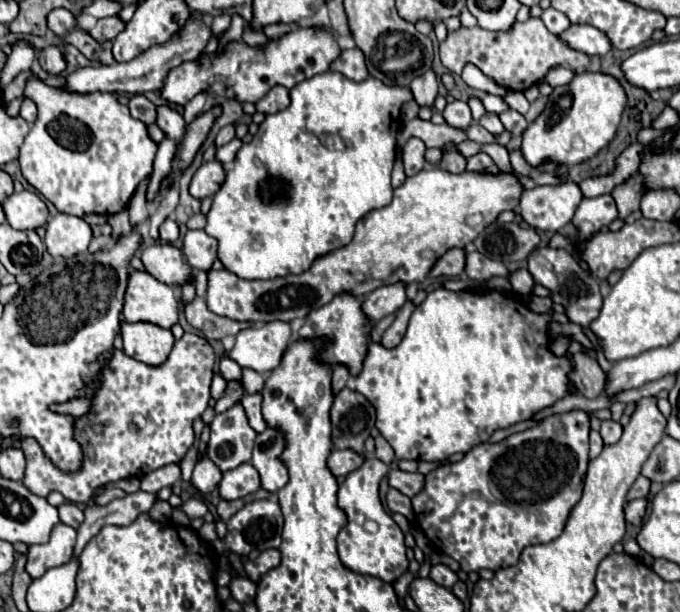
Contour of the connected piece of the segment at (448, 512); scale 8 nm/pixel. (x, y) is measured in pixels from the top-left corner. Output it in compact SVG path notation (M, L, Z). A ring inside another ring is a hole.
M584 411L550 415L538 427L510 435L500 443L476 445L462 461L430 471L420 493L412 497L420 529L436 551L458 561L466 573L516 565L524 547L550 543L564 531L566 519L582 495L588 431ZM474 491L488 507L472 507L466 501Z

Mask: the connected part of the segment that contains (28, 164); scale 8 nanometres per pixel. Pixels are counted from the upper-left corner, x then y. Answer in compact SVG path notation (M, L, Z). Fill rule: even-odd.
M28 79L24 95L38 107L38 119L20 147L20 167L26 181L40 191L60 213L82 217L86 213L114 215L128 207L138 185L152 173L156 143L148 137L146 125L132 119L130 111L110 93L76 95L58 87L48 87L40 79Z

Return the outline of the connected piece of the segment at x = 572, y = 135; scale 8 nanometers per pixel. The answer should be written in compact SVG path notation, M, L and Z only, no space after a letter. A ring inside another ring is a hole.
M580 71L564 87L554 87L548 105L522 135L522 155L528 165L540 171L556 171L572 167L584 159L594 157L614 137L622 111L626 107L626 93L620 81L606 73Z

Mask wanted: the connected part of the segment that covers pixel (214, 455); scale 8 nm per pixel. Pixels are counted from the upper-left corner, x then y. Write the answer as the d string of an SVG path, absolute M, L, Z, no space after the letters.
M236 403L224 413L218 413L210 425L208 455L222 469L236 469L250 461L256 431L248 425L244 407Z

